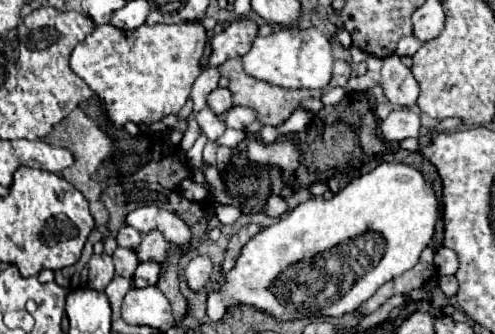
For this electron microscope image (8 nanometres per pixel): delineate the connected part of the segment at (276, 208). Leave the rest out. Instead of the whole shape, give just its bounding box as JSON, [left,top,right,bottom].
[263,196,287,218]

